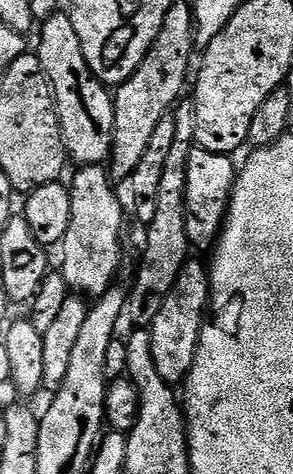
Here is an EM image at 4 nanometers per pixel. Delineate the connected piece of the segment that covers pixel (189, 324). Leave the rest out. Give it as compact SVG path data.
M195 257L188 258L181 273L177 273L177 281L169 297L165 297L165 305L161 305L157 317L153 317L153 321L149 324L153 341L153 361L157 365L157 373L161 373L166 383L182 384L193 369L193 361L197 357L199 348L199 338L203 332L205 316L208 314L211 302L211 276L208 264L198 263Z

